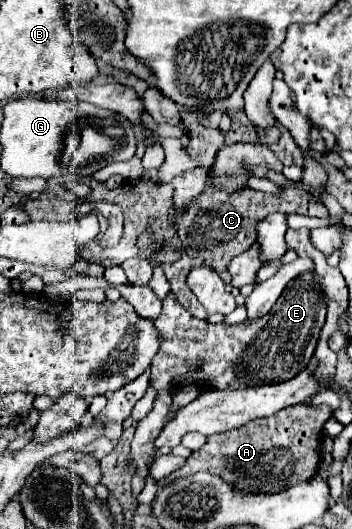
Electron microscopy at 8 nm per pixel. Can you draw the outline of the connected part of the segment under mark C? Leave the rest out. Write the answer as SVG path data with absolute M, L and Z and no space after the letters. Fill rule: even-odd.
M136 179L132 181L132 185L128 183L120 189L108 191L108 195L114 203L120 203L124 211L124 237L120 245L136 245L138 237L144 231L156 235L156 241L160 241L160 267L164 269L166 279L170 281L170 289L180 305L184 305L184 279L192 267L210 265L212 271L216 271L224 281L228 281L228 263L254 243L254 227L266 215L280 211L286 215L300 213L308 217L326 217L328 213L326 207L314 203L314 199L306 195L306 191L296 187L284 189L278 195L252 189L232 191L232 195L228 195L226 191L216 191L216 187L206 187L192 203L188 203L184 213L176 213L174 191L170 185L164 183L158 185Z

